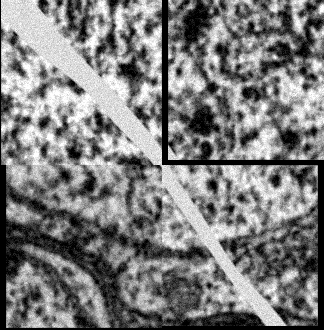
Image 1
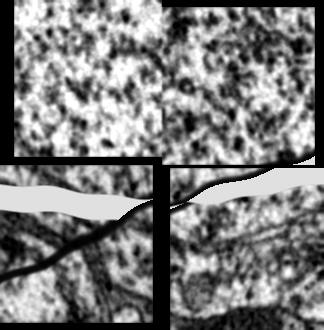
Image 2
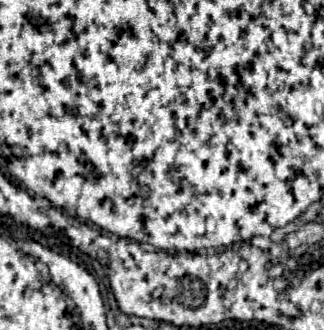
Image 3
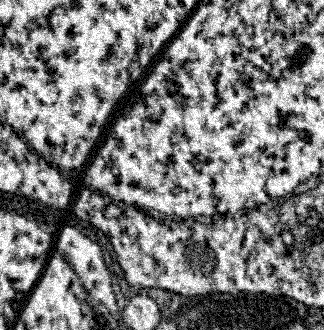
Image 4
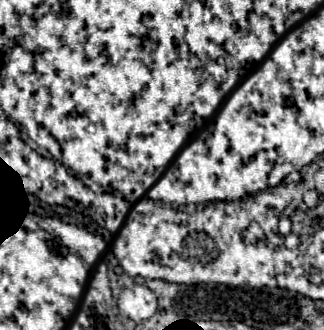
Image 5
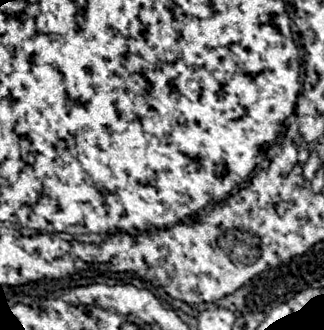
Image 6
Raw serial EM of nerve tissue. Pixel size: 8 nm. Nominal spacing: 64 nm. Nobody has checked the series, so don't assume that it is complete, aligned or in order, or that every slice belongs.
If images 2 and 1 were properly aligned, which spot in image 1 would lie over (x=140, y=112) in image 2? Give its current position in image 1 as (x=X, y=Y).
(x=111, y=136)

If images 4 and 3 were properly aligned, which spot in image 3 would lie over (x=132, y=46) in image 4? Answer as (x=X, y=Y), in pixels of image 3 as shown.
(x=99, y=60)

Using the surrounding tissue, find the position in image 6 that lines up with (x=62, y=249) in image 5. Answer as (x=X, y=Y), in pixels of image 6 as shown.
(x=97, y=310)

